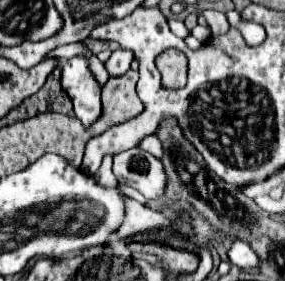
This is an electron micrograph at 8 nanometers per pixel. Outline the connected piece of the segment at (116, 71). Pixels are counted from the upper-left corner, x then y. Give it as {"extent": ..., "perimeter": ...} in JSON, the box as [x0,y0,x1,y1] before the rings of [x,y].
{"extent":[105,49,133,77],"perimeter":[[[119,49],[119,51],[113,51],[113,55],[105,61],[105,69],[111,77],[119,77],[119,75],[125,75],[129,71],[131,61],[133,61],[133,53]]]}

